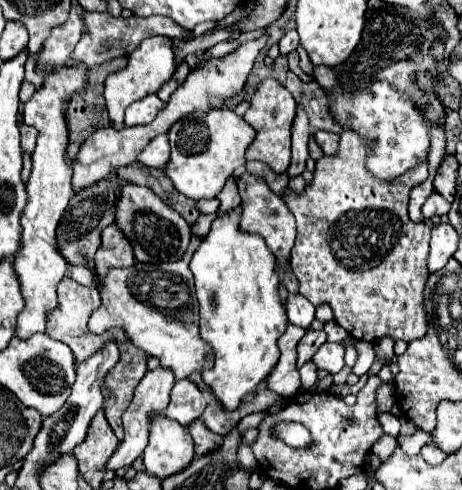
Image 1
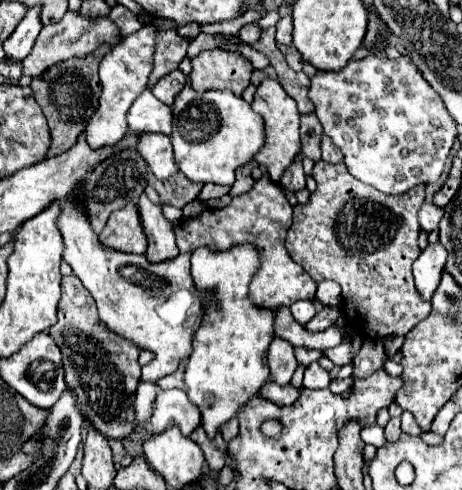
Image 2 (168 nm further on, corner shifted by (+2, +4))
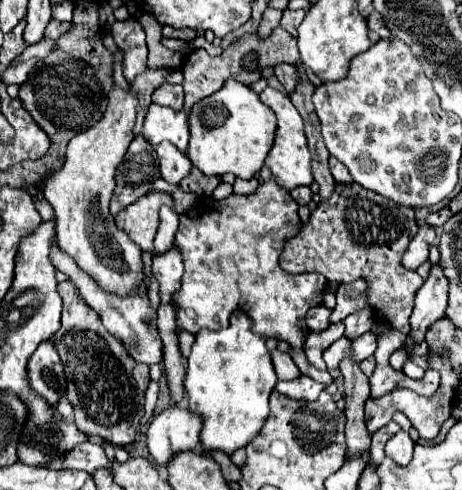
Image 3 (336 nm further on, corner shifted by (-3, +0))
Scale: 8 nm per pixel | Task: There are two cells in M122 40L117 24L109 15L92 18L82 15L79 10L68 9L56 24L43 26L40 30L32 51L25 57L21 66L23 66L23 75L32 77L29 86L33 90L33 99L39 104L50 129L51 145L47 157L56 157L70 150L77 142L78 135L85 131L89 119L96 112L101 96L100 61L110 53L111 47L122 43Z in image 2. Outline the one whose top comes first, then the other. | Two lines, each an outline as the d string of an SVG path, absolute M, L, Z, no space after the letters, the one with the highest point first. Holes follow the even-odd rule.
M68 9L64 13L64 17L61 17L56 24L43 26L40 30L32 51L21 63L23 75L31 76L34 79L41 76L41 73L46 72L57 62L70 60L71 58L83 59L83 57L92 54L101 44L109 44L110 47L114 47L118 43L122 43L122 40L123 37L117 24L111 20L109 15L92 18L82 15L79 10Z
M101 44L89 56L71 58L53 64L41 76L32 79L29 85L33 90L33 99L39 104L51 133L51 145L47 157L56 157L66 152L77 142L78 135L85 131L91 116L96 112L101 96L99 64L109 54L109 44Z

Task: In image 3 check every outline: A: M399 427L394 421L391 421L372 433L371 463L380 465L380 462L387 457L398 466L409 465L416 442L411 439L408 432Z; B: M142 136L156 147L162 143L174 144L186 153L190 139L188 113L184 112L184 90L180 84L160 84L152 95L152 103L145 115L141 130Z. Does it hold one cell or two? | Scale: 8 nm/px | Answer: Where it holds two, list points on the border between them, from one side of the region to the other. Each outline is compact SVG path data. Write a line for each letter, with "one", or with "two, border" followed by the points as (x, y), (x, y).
A: two, border (400, 430), (383, 446), (385, 457)
B: two, border (152, 103), (168, 107), (183, 110)

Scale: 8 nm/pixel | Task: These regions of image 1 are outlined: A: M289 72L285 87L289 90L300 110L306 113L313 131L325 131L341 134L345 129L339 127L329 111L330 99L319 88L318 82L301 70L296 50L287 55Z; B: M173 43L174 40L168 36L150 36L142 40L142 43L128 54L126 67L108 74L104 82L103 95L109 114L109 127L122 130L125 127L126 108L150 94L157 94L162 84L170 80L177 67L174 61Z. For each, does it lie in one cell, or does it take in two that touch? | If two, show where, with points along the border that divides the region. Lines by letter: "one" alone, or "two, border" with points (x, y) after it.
A: two, border (289, 71), (291, 70), (305, 82), (312, 79)
B: one

